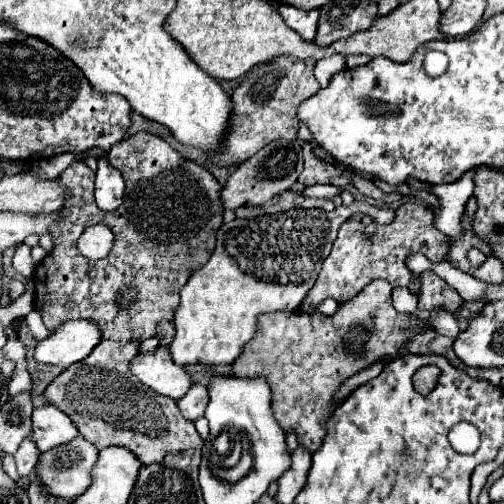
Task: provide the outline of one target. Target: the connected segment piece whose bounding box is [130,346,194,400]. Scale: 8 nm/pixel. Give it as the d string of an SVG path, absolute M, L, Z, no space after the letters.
M160 346L154 354L138 354L130 368L142 384L172 400L180 400L194 384L190 374L174 364L166 346Z

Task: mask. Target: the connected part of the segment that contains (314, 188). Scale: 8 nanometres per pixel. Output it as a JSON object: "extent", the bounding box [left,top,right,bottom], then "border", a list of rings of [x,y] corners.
{"extent":[302,184,340,198],"border":[[[312,184],[312,186],[306,186],[302,194],[310,198],[334,198],[340,194],[340,188],[332,184]]]}

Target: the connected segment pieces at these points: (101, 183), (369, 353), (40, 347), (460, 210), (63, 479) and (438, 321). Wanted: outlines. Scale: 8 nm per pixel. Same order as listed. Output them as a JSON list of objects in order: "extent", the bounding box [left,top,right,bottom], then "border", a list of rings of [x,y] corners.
[{"extent":[96,154,124,212],"border":[[[106,154],[98,158],[98,172],[96,172],[96,204],[104,212],[112,212],[122,204],[124,194],[124,180],[120,172],[106,164]]]},{"extent":[234,280,428,452],"border":[[[372,280],[362,292],[358,292],[352,300],[340,304],[336,314],[324,316],[320,312],[314,314],[302,314],[302,312],[270,312],[260,316],[256,336],[252,338],[252,344],[244,348],[240,360],[234,364],[234,376],[238,378],[264,378],[272,390],[272,412],[276,422],[282,426],[282,430],[294,432],[298,438],[298,444],[306,448],[308,452],[316,452],[322,446],[322,440],[326,436],[326,422],[330,420],[334,412],[334,398],[340,390],[342,382],[354,376],[356,372],[368,368],[374,362],[382,362],[388,356],[400,352],[406,348],[406,342],[420,336],[424,332],[424,326],[428,326],[426,320],[420,320],[414,314],[400,314],[392,306],[390,298],[392,286],[386,280]]]},{"extent":[34,320,100,368],"border":[[[68,320],[36,344],[34,360],[68,368],[70,364],[84,360],[98,342],[100,332],[90,320]]]},{"extent":[432,172,474,238],"border":[[[472,172],[456,180],[456,184],[442,184],[432,188],[432,192],[440,198],[440,204],[442,204],[442,208],[434,214],[434,224],[448,238],[460,238],[464,234],[462,220],[464,220],[466,202],[470,200],[472,190],[474,190]]]},{"extent":[36,436,98,500],"border":[[[78,436],[76,440],[72,440],[68,444],[62,444],[60,448],[44,452],[38,458],[36,474],[40,478],[40,484],[46,488],[46,492],[50,496],[64,498],[64,500],[74,500],[76,496],[84,494],[86,488],[90,488],[90,482],[92,482],[90,470],[92,470],[92,464],[94,464],[96,458],[98,458],[98,450],[92,444],[88,444],[88,440]]]},{"extent":[430,312,460,338],"border":[[[436,312],[430,316],[430,326],[442,334],[442,336],[448,336],[448,338],[456,338],[460,334],[460,328],[458,328],[458,322],[454,318],[454,314],[450,312]]]}]

